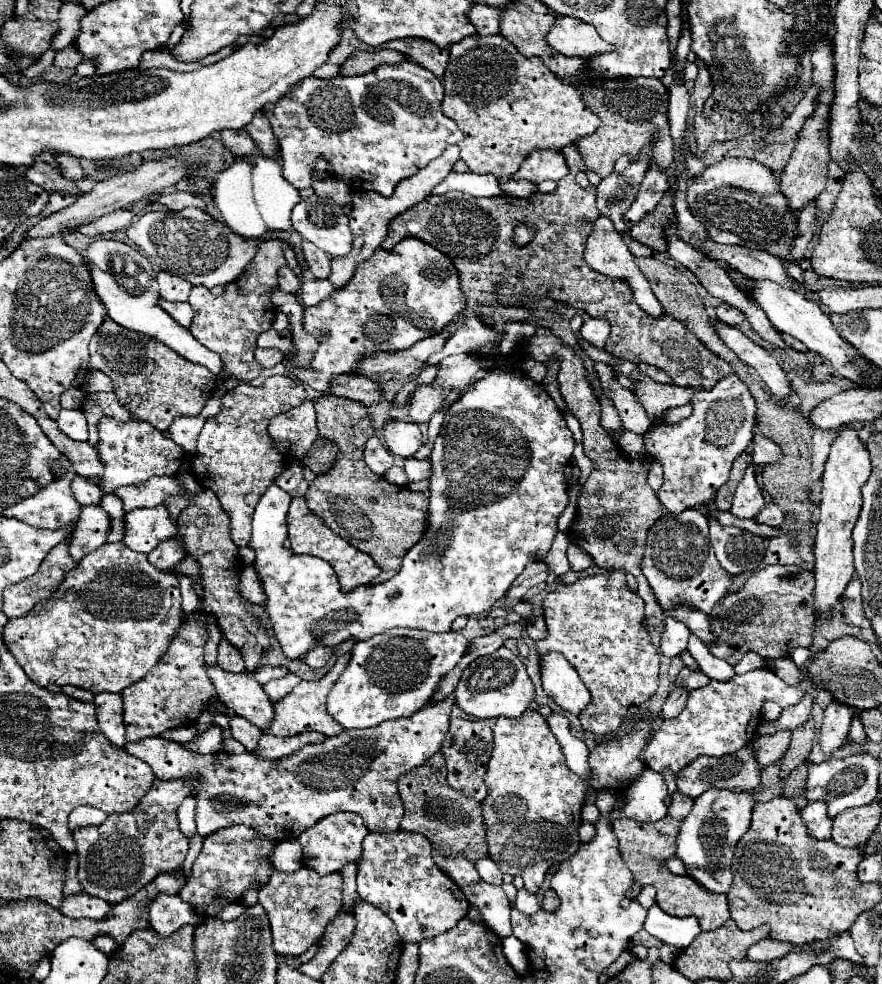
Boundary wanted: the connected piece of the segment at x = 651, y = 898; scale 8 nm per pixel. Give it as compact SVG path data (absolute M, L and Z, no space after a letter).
M650 885L644 887L637 896L637 900L646 909L650 908L656 903L656 890L650 890Z

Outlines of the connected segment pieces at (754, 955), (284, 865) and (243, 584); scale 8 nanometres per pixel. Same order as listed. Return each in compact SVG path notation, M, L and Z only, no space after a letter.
M762 939L762 941L754 943L754 947L748 949L746 957L752 961L772 961L772 959L784 957L786 953L790 953L794 949L800 949L800 945L780 945L770 939Z
M280 841L268 857L276 871L296 871L302 865L302 847L298 841Z
M246 565L240 573L240 593L246 597L246 601L250 601L254 605L262 605L266 601L262 581L252 565Z

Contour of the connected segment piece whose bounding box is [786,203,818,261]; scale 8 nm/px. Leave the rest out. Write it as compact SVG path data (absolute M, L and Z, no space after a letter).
M810 203L810 207L806 207L806 211L798 213L796 239L794 239L794 247L790 249L790 253L786 257L788 261L800 261L804 257L806 247L814 239L816 229L818 229L818 225L816 225L816 213L818 213L818 209L816 209L814 203Z

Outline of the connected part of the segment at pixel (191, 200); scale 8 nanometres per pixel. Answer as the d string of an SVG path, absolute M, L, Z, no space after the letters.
M176 191L170 195L160 195L156 199L156 203L168 207L170 211L182 211L186 207L198 207L198 209L206 209L206 203L202 197L192 195L192 193L184 193L184 191Z

